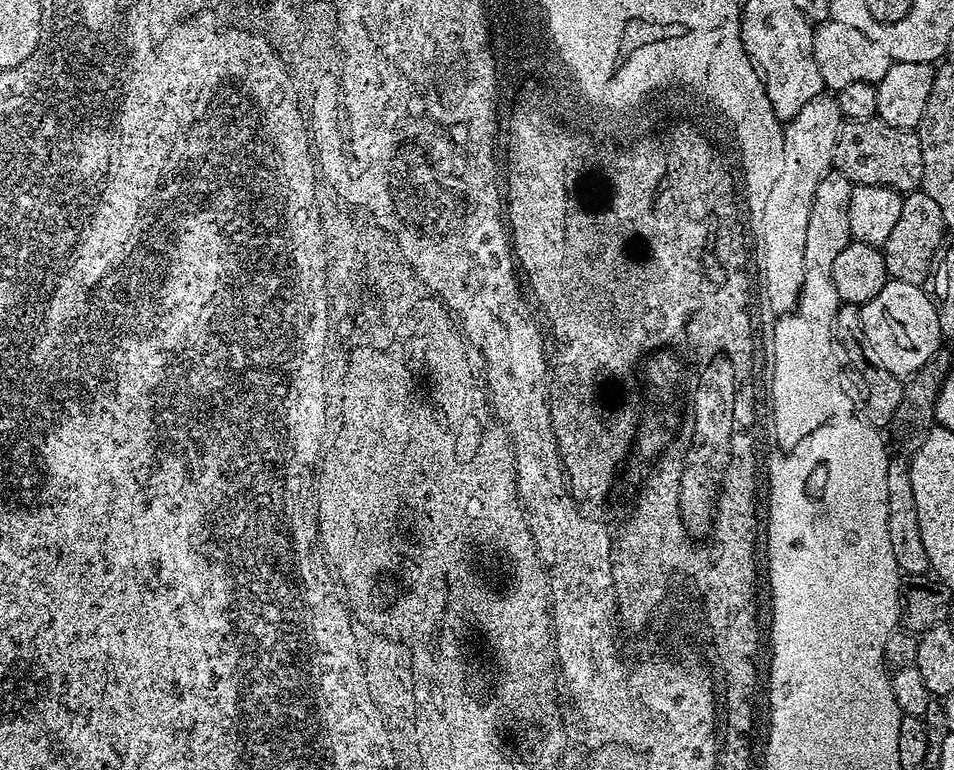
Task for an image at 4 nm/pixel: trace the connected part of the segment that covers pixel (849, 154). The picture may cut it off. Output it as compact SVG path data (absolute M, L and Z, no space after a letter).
M879 118L845 123L839 134L833 165L853 185L890 187L908 194L924 183L925 159L919 135L913 129L891 127Z

